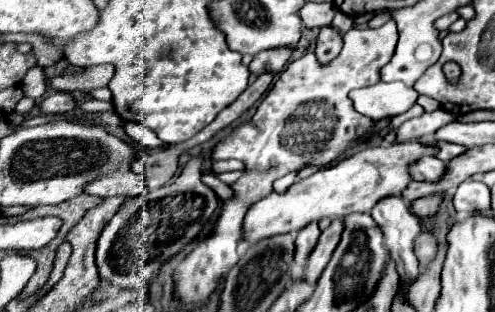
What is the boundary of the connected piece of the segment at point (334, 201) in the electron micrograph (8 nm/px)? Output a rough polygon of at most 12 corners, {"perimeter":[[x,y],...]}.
{"perimeter":[[421,139],[367,147],[271,191],[243,221],[245,243],[323,217],[369,213],[403,193]]}

